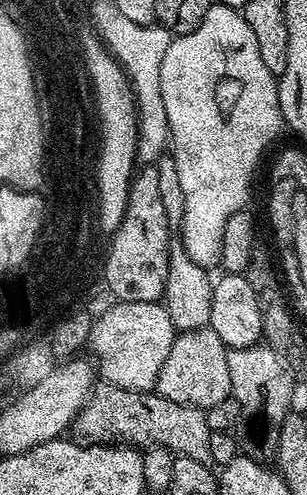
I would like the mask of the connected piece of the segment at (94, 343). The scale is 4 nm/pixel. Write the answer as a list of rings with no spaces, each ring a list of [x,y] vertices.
[[[113,301],[108,309],[92,323],[92,333],[87,345],[96,353],[95,365],[105,383],[121,386],[127,390],[152,390],[158,372],[170,356],[178,331],[173,326],[168,310],[159,301],[122,302]]]

